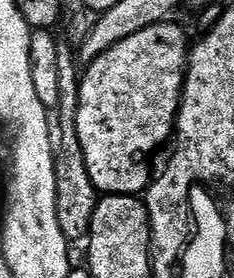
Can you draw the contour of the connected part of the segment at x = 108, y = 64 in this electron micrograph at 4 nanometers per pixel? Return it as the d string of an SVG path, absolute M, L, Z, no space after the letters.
M161 22L151 24L142 30L138 30L138 34L130 34L128 38L122 38L120 42L114 46L110 46L110 50L101 53L96 60L87 65L86 71L80 80L80 104L77 107L77 132L78 141L81 142L82 154L85 155L86 170L93 180L97 193L107 194L110 196L136 196L143 193L148 187L149 181L152 179L153 169L148 169L144 163L147 162L148 156L152 156L164 143L171 141L174 136L176 127L176 118L180 106L180 91L184 88L184 73L188 71L188 58L190 55L190 40L184 37L184 32L178 25L173 22Z

